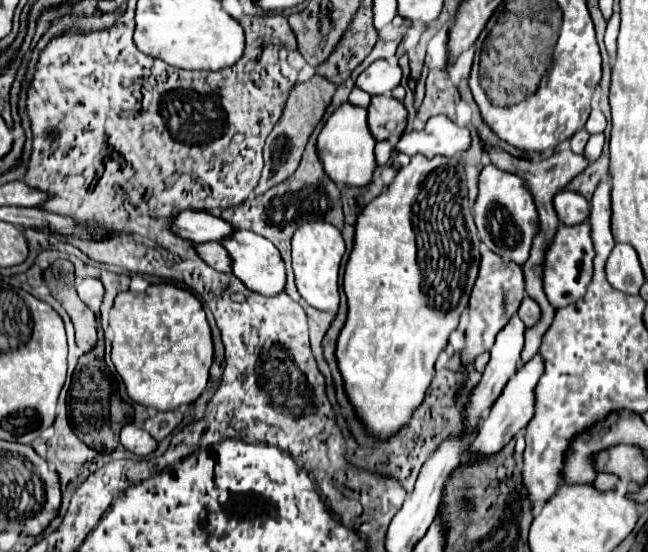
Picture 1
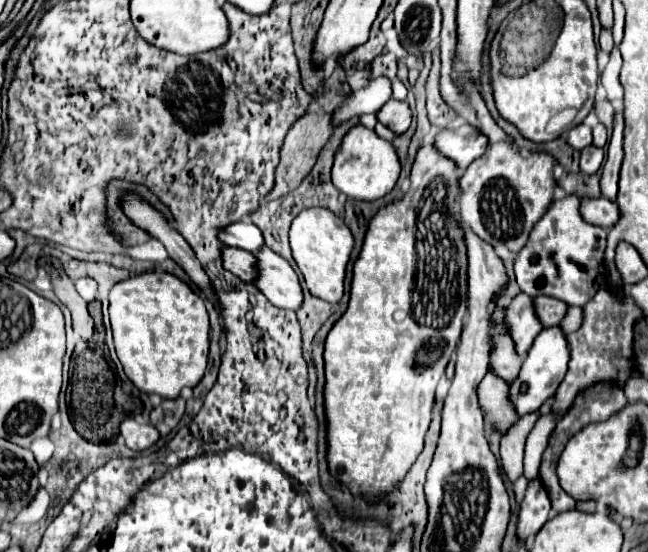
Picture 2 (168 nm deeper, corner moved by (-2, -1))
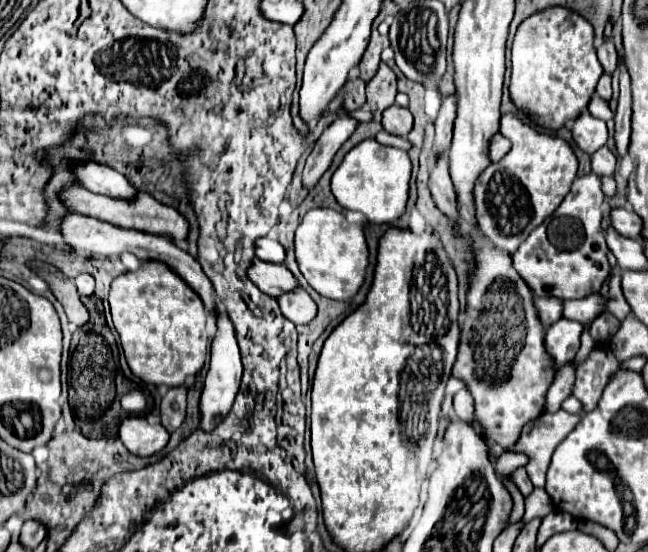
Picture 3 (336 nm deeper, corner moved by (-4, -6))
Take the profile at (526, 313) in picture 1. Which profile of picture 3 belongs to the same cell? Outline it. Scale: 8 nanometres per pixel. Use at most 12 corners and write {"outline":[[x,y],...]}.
{"outline":[[600,292],[564,302],[564,316],[586,324],[606,310]]}

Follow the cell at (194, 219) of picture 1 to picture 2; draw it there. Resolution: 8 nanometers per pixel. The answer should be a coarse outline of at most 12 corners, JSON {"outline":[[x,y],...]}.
{"outline":[[248,219],[218,231],[224,245],[256,251],[260,229]]}

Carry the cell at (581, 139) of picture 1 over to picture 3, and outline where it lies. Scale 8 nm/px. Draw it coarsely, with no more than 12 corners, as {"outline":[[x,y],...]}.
{"outline":[[582,112],[572,126],[572,138],[586,154],[608,140],[604,120]]}

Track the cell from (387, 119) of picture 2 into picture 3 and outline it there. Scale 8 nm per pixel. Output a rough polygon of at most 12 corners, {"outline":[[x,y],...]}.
{"outline":[[408,108],[384,110],[382,126],[388,134],[408,136],[412,114]]}

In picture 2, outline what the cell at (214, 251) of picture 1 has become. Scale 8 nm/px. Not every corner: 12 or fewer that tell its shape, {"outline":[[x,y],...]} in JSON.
{"outline":[[236,247],[220,249],[222,267],[246,283],[252,281],[256,259]]}

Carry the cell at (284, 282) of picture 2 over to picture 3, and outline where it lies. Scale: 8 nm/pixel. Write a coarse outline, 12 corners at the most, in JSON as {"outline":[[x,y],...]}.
{"outline":[[304,288],[278,298],[282,314],[308,324],[316,304]]}

